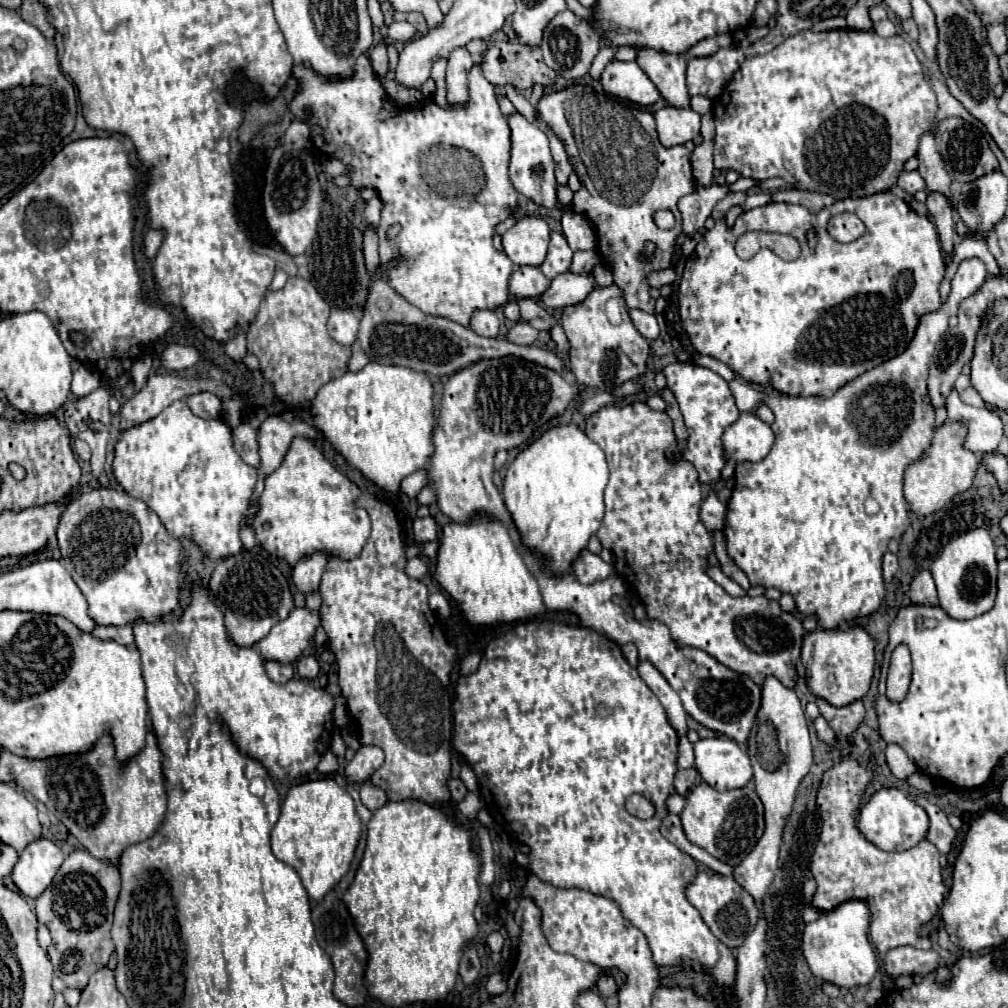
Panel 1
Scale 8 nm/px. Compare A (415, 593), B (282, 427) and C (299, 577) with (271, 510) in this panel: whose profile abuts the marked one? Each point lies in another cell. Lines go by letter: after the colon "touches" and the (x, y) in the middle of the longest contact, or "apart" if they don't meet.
A: touches (369, 533)
B: touches (280, 464)
C: touches (310, 556)

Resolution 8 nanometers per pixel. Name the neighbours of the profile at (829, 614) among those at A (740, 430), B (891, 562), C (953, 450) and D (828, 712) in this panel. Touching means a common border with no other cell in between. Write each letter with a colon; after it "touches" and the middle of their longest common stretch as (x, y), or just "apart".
A: touches (762, 458)
B: touches (882, 568)
C: touches (907, 466)
D: apart

